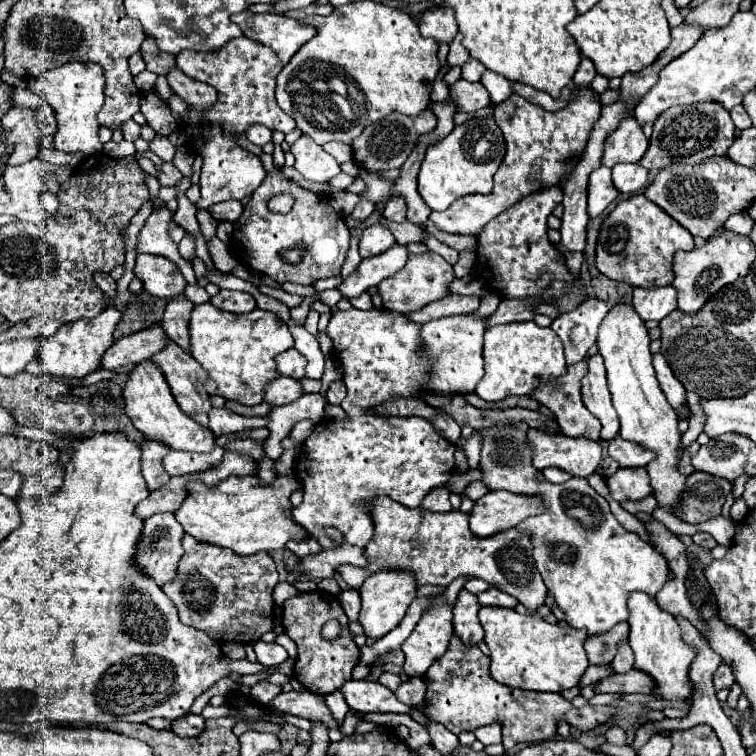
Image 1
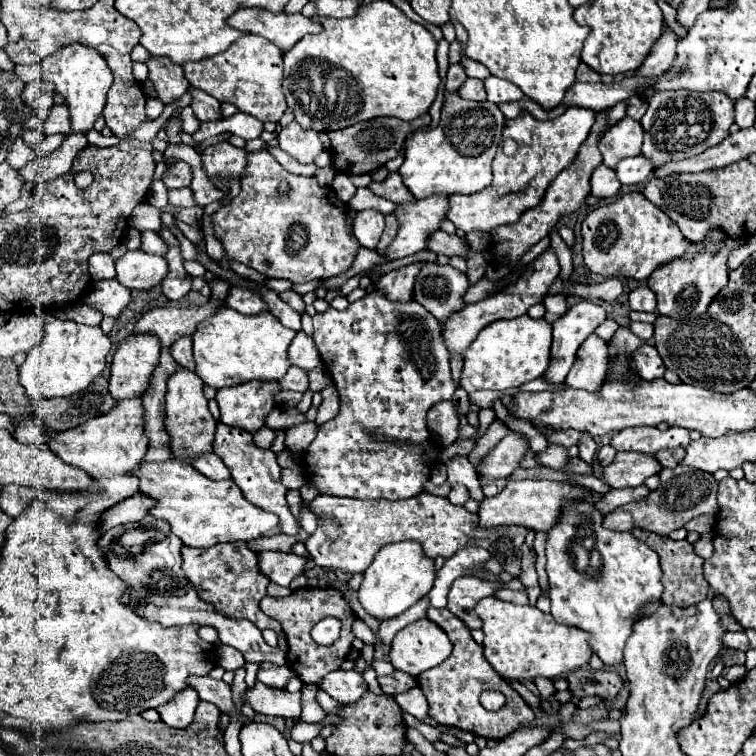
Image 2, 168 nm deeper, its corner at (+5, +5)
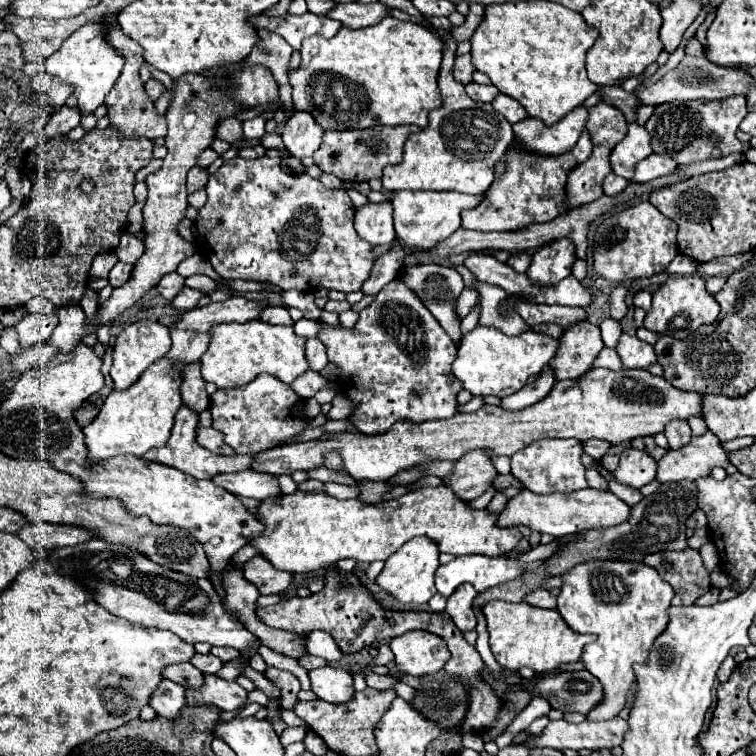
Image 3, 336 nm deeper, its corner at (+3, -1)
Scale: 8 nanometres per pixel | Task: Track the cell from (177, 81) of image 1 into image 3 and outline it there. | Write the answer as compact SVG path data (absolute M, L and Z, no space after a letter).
M223 118L217 126L215 126L215 134L219 140L225 140L229 144L241 140L241 122L237 118Z

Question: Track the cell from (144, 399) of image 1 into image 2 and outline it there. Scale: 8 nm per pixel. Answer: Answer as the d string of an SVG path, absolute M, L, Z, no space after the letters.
M131 332L115 350L111 362L109 392L113 398L143 396L149 378L159 364L161 342L153 334Z

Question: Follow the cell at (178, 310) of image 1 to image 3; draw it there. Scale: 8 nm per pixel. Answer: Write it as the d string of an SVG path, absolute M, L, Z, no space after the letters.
M199 362L185 366L181 376L181 398L183 398L183 404L187 404L197 412L209 408L209 396L205 392L205 380L201 378Z

